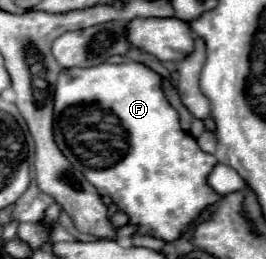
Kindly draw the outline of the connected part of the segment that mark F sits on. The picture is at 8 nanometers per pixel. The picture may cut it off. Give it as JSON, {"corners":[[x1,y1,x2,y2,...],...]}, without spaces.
{"corners":[[103,62,89,68,61,70,55,90,55,142,73,168,77,168,101,196,109,196,113,204,127,214,129,224,137,226,135,234,173,242,209,204,223,198,207,184,207,176,219,160,203,152,197,140,181,128,177,110,163,94,163,78,145,64]]}

